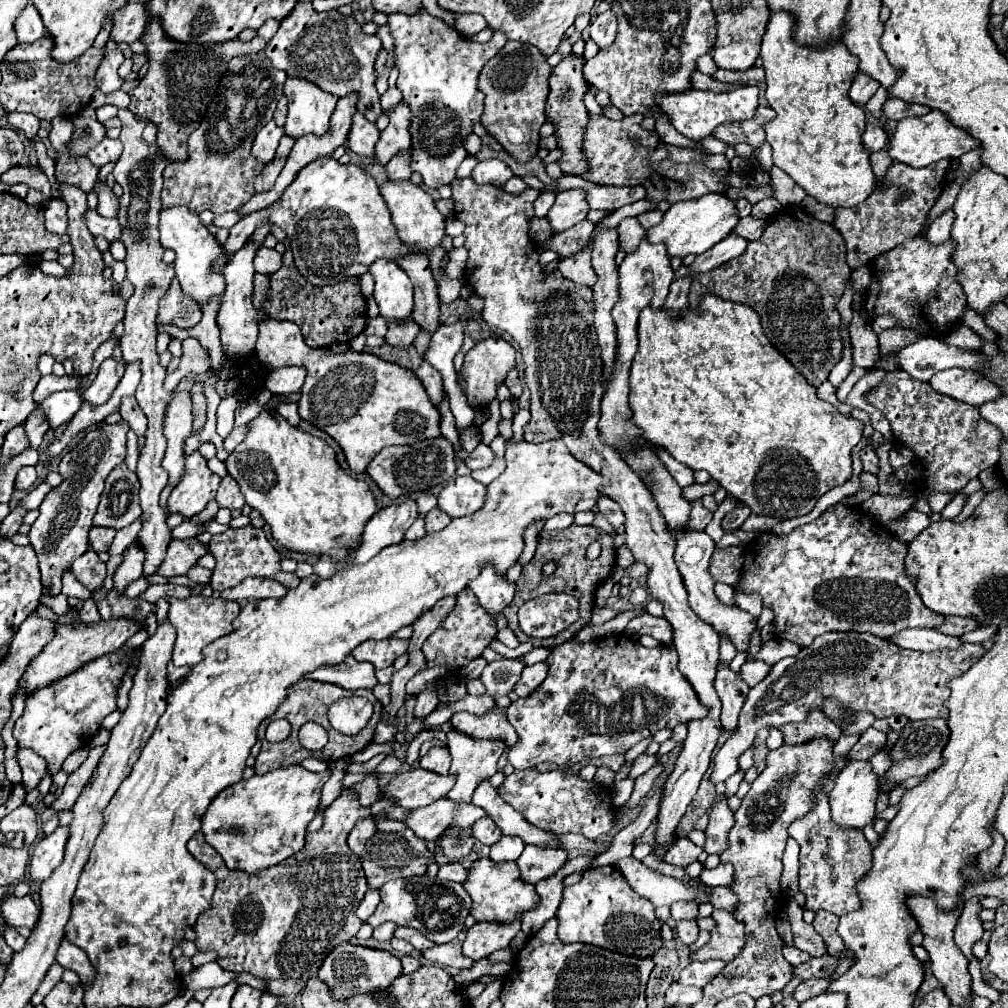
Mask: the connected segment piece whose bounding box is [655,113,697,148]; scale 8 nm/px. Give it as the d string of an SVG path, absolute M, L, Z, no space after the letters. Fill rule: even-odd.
M662 113L659 119L656 120L655 127L663 142L666 144L673 144L684 148L694 148L697 146L697 143L695 143L693 140L690 140L684 135L680 134L669 123L667 116Z

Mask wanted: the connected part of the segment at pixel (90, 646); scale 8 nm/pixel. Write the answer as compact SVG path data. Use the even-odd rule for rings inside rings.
M125 617L109 619L109 621L101 619L99 623L93 623L93 625L87 625L87 623L59 625L57 631L55 631L55 637L29 663L25 675L21 677L21 683L27 687L27 695L31 695L35 689L41 689L41 687L49 685L55 679L61 679L65 675L73 673L75 669L79 669L87 661L93 661L95 657L101 657L101 655L107 655L107 653L113 653L113 651L121 649L125 645L125 641L141 629L143 629L143 625L137 625L137 621L125 619Z

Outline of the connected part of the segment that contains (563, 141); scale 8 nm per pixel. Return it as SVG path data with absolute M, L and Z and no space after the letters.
M565 57L551 73L551 93L549 93L549 99L547 99L547 119L551 119L555 123L555 135L559 139L557 147L563 149L563 157L561 157L561 169L563 173L567 175L581 175L585 173L585 159L581 155L581 141L583 141L583 131L585 131L585 125L589 121L589 111L585 109L585 103L583 103L583 93L587 89L587 81L583 77L583 63L585 59L583 57Z

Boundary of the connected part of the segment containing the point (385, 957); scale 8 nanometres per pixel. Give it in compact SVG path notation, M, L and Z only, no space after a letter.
M341 943L335 947L327 959L323 961L317 977L329 987L329 991L337 999L349 999L361 993L373 993L373 991L383 991L389 987L397 977L401 975L401 961L399 957L379 951L379 949L369 949L369 947L359 947L351 943Z

